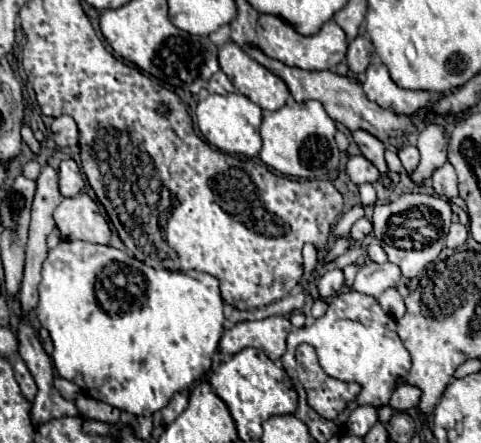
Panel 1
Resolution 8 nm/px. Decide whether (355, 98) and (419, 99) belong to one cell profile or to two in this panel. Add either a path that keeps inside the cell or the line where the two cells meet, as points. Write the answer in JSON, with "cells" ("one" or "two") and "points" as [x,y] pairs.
{"cells":"two","points":[[361,80],[365,95],[371,101],[377,103],[379,107],[393,111],[397,115],[412,116],[414,118]]}

